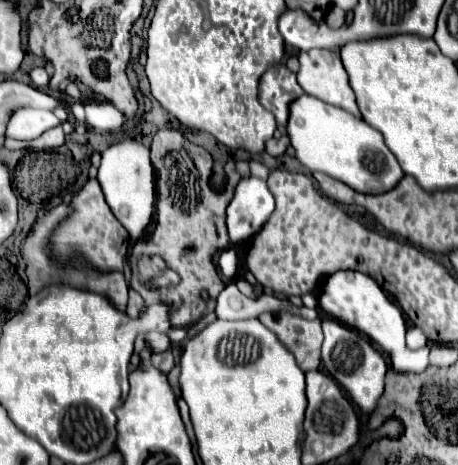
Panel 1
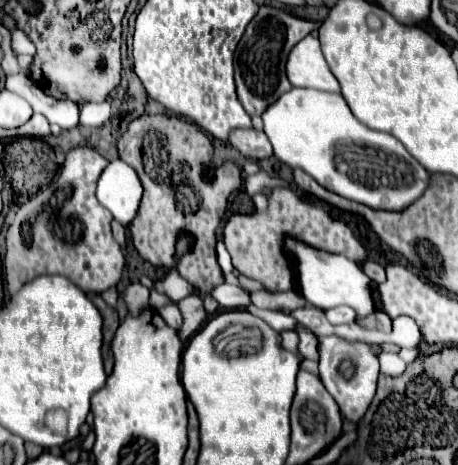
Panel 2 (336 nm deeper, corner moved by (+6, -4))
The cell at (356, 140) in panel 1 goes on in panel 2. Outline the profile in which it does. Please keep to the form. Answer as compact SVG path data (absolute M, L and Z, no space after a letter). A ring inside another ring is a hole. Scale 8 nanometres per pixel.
M291 88L273 102L273 106L267 106L263 124L277 160L289 168L305 170L327 190L369 208L405 210L409 202L421 198L429 186L429 172L405 150L405 146L387 132L363 126L341 94Z

